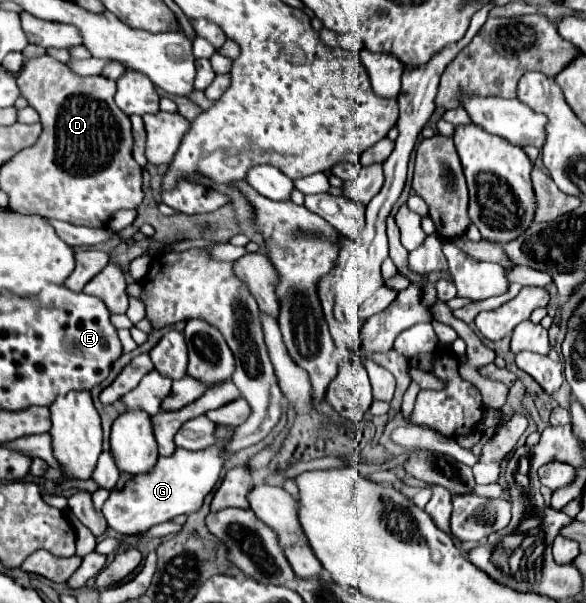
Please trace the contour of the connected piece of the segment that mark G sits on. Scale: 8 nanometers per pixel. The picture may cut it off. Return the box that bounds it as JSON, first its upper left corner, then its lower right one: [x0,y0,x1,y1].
[103,425,235,535]

